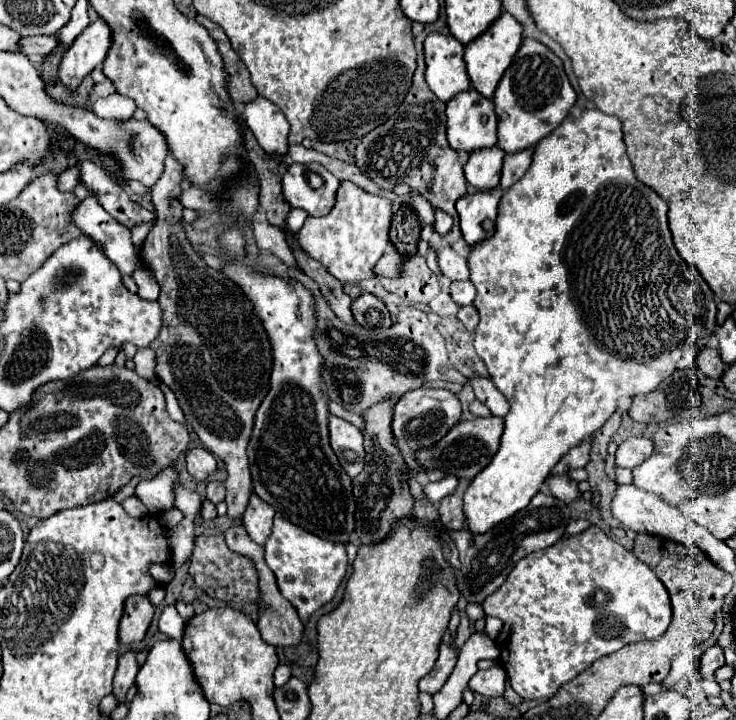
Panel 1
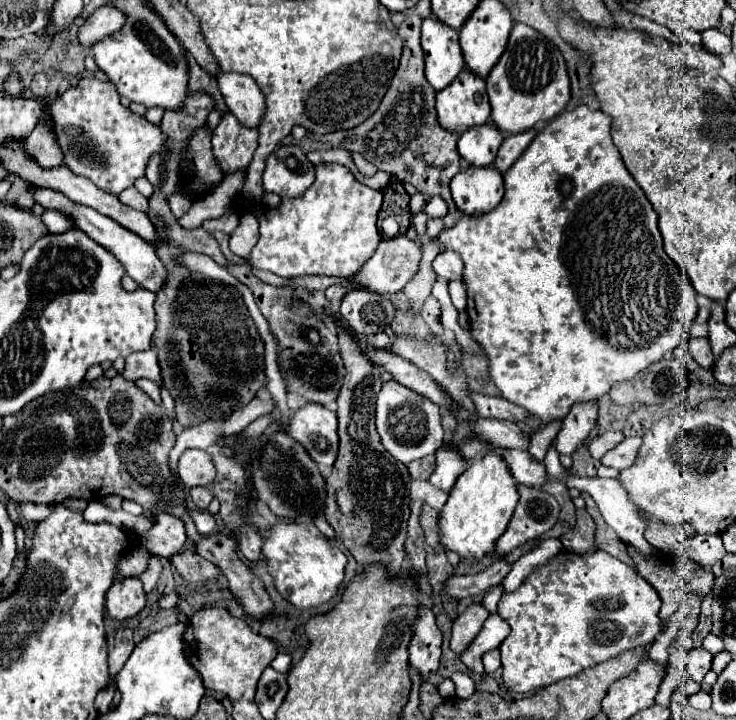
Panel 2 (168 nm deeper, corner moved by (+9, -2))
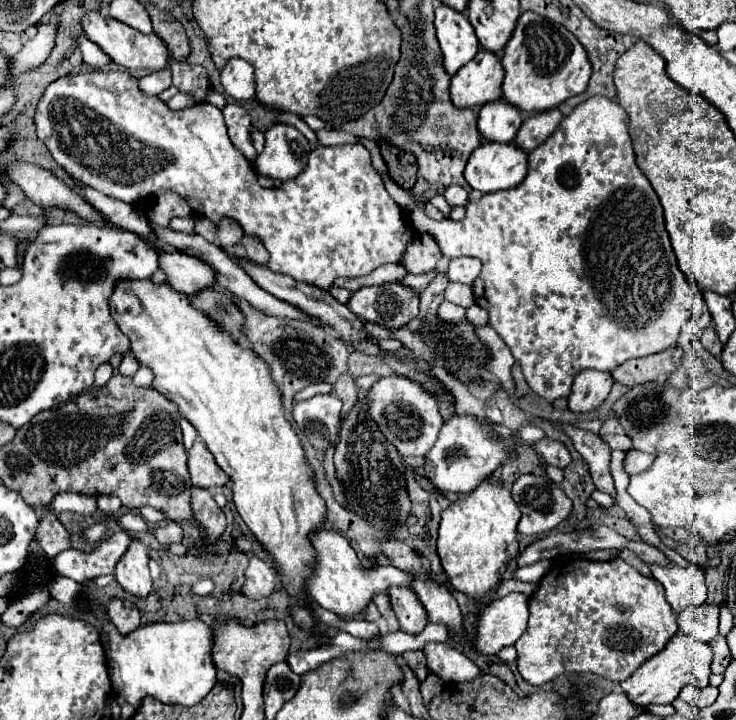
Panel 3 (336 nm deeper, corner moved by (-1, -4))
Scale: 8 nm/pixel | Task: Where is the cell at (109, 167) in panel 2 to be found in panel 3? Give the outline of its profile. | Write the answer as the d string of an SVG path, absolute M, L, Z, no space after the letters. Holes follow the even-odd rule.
M92 71L92 73L80 73L80 75L64 75L56 81L52 81L48 85L48 89L44 91L42 99L38 101L36 105L36 127L38 127L38 139L44 141L44 145L48 147L48 151L52 153L52 157L56 159L56 163L76 181L80 181L82 185L88 185L112 199L120 199L124 203L138 203L138 201L144 201L144 199L156 199L156 193L158 191L174 191L178 193L194 213L200 213L204 215L206 219L210 219L214 225L220 223L220 219L234 219L240 223L244 235L248 237L256 237L258 241L264 243L264 247L268 249L270 253L270 261L268 261L268 267L276 273L282 273L282 275L288 275L296 281L304 281L304 283L310 283L310 285L318 285L320 289L330 289L330 285L334 283L334 279L338 277L348 277L348 279L354 279L354 277L362 277L362 275L368 275L372 273L376 267L384 265L384 263L398 263L402 259L402 253L406 251L406 245L410 245L410 241L414 241L414 229L404 221L402 217L402 209L396 205L396 201L390 197L390 193L386 191L384 187L384 181L380 177L380 173L372 167L372 161L370 161L370 153L364 145L360 143L354 143L354 145L336 145L336 147L316 147L312 153L310 153L310 159L308 159L308 165L306 169L294 179L294 181L284 181L280 183L278 187L260 187L258 181L256 181L256 171L252 167L250 161L246 161L238 149L234 149L228 133L226 133L226 125L224 125L224 117L222 117L222 111L214 105L210 105L208 101L204 101L204 105L194 105L194 107L188 107L188 109L182 109L182 111L170 111L168 105L158 99L156 95L144 95L138 87L138 77L126 73L126 71Z

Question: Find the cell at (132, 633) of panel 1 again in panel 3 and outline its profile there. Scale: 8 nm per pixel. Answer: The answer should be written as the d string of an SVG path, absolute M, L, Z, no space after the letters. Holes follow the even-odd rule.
M132 539L126 553L116 563L116 581L134 597L144 599L152 591L152 577L148 571L148 547L140 539Z

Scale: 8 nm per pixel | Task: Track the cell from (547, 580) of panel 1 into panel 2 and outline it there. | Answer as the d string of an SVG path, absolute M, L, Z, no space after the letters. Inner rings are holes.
M602 549L584 555L560 551L546 565L534 567L532 575L528 575L528 579L524 579L516 591L504 591L498 601L498 615L510 625L510 635L498 647L502 653L504 687L514 693L544 689L622 651L648 645L662 633L658 611L658 591L646 579L642 579L634 567L622 563Z

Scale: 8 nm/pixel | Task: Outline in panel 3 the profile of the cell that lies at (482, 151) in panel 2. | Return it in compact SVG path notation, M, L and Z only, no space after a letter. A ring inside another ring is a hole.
M506 99L494 101L494 105L486 105L478 113L478 129L482 139L510 143L522 125L522 111L514 109Z

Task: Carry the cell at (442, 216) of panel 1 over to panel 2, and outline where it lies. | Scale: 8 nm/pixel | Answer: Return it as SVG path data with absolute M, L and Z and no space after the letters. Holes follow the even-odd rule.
M432 197L432 199L426 203L424 213L426 213L428 217L432 217L432 219L436 219L436 217L446 217L448 207L446 207L446 203L442 201L442 197Z

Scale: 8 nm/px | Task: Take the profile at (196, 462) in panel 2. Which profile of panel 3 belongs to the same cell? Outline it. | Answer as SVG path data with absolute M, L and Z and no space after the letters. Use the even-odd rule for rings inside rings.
M196 441L194 447L188 451L188 471L196 487L214 489L214 487L224 487L228 483L226 473L222 473L212 453L206 449L202 441Z

